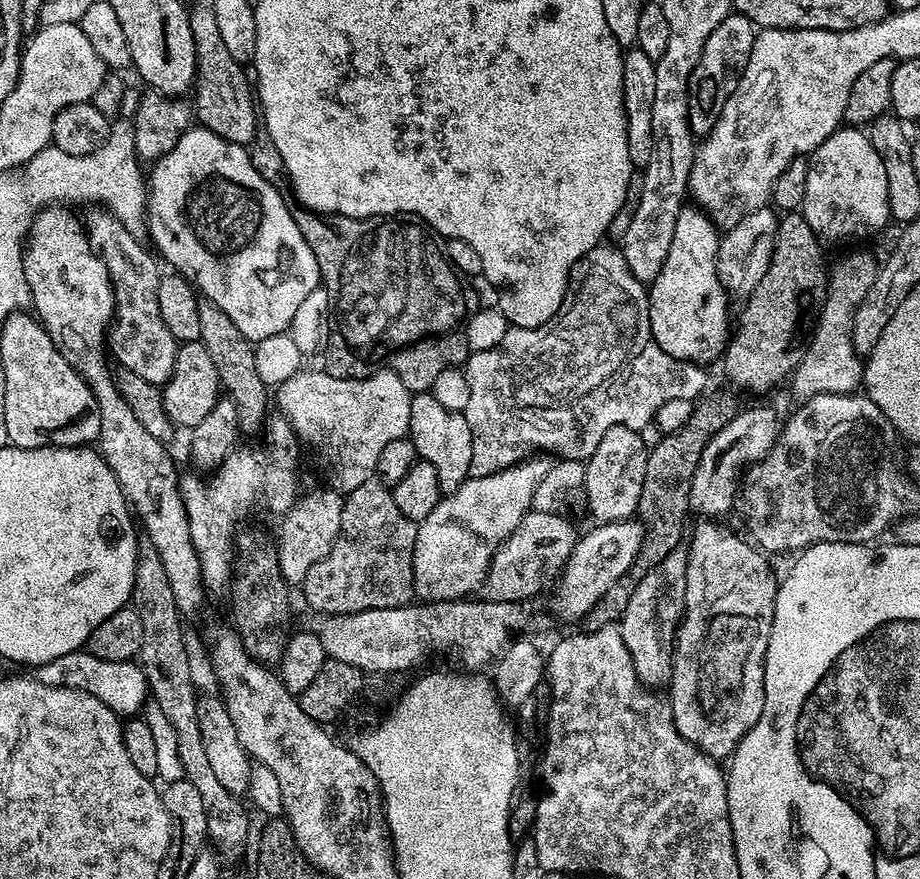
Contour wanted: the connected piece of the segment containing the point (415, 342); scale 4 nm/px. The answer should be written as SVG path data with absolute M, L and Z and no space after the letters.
M454 269L451 276L452 280L454 280L454 286L459 291L460 298L460 314L458 314L456 320L449 324L447 328L442 328L432 335L432 337L421 333L420 336L415 336L412 340L404 340L403 343L391 343L390 346L383 347L381 352L376 352L376 356L366 358L365 374L369 376L375 371L376 364L384 362L385 367L397 374L398 378L402 380L402 384L413 394L429 391L440 372L448 367L461 367L463 365L462 362L465 359L465 362L469 359L470 345L463 328L473 309L472 296L461 273Z

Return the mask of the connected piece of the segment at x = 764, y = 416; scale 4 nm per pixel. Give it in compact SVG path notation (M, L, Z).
M750 408L738 416L733 415L712 435L710 442L704 444L702 458L692 475L692 489L688 499L688 507L700 518L720 518L723 512L732 508L732 499L738 496L736 483L740 480L740 471L747 464L755 465L768 455L769 448L760 448L760 440L768 440L773 444L780 434L781 417L776 417L772 408Z

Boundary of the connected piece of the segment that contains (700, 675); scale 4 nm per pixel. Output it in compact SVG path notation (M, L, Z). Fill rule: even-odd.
M700 522L693 532L691 529L690 540L691 536L692 545L686 548L688 564L684 568L684 615L680 618L672 650L672 717L678 734L695 748L713 758L728 758L762 714L764 659L772 633L778 580L772 577L763 560L765 557L752 544L743 544L720 522Z

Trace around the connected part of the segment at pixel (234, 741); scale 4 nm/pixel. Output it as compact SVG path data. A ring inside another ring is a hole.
M190 626L184 628L183 648L186 650L186 658L189 663L190 680L197 691L203 694L197 701L196 709L198 710L199 729L202 730L203 745L206 746L210 766L213 767L214 774L217 775L217 779L222 786L226 787L226 790L242 796L250 782L252 760L245 748L241 746L241 742L238 741L237 730L228 708L223 699L217 695L220 683L217 682L217 674L213 670L209 649L206 647L205 640L203 642L201 636ZM204 693L210 695L204 696Z

